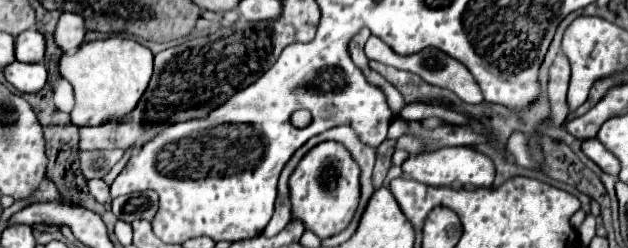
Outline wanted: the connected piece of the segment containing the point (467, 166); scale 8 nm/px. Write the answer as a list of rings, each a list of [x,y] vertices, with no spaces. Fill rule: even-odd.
[[[444,146],[426,154],[411,155],[401,166],[405,176],[428,186],[468,186],[468,188],[490,188],[494,182],[494,164],[484,154],[468,146]]]

